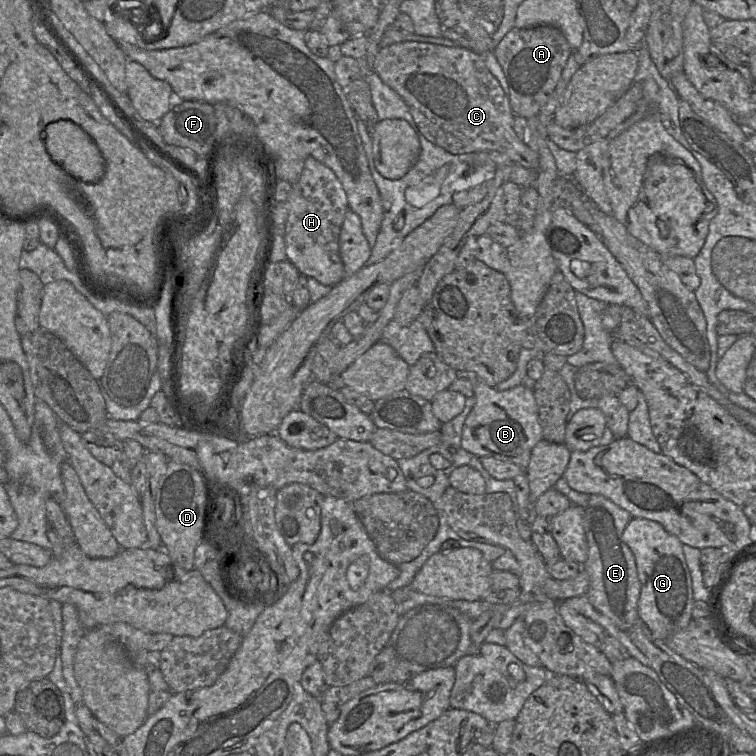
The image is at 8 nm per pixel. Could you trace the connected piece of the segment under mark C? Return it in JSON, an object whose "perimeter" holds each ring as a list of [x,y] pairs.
{"perimeter":[[[400,42],[380,47],[374,58],[374,71],[407,104],[420,133],[430,142],[452,154],[497,151],[507,155],[514,164],[536,172],[539,156],[513,129],[515,114],[508,95],[487,68],[484,53],[461,46],[445,46],[428,42]]]}

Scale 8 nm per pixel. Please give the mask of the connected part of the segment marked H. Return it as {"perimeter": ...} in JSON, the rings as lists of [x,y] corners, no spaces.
{"perimeter":[[[308,157],[299,179],[292,184],[286,203],[288,216],[284,239],[287,259],[306,278],[314,278],[330,287],[337,285],[346,277],[339,239],[349,210],[347,195],[341,182],[330,168],[314,157]]]}

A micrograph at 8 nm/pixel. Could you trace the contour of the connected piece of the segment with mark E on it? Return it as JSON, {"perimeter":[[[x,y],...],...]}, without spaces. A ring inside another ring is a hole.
{"perimeter":[[[591,494],[584,508],[587,559],[582,569],[588,575],[585,596],[592,606],[609,618],[620,630],[627,631],[634,625],[644,624],[638,613],[641,584],[635,557],[622,535],[633,518],[625,509],[600,494]]]}

